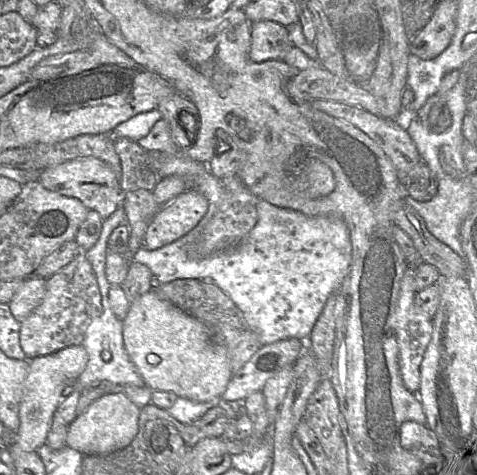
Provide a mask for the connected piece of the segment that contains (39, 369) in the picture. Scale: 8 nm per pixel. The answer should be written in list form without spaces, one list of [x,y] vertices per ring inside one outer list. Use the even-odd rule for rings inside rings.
[[[81,344],[29,360],[19,408],[20,427],[16,435],[16,444],[20,449],[36,452],[46,444],[47,434],[58,405],[64,397],[64,390],[78,380],[87,362],[88,354]]]

